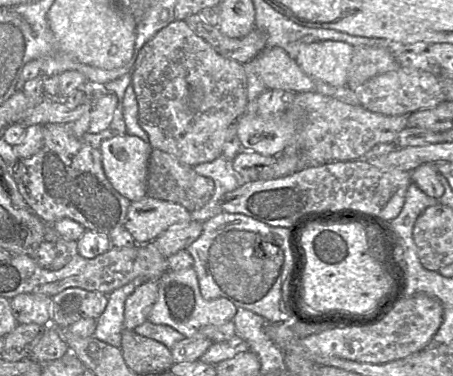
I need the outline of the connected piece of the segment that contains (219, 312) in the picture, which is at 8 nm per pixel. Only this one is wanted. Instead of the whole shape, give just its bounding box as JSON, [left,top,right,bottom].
[148,267,237,338]

